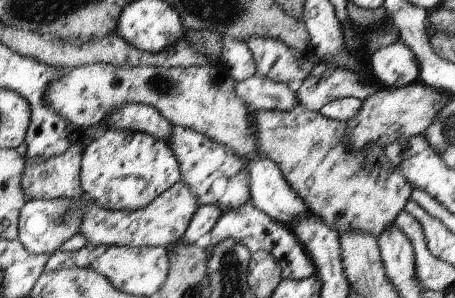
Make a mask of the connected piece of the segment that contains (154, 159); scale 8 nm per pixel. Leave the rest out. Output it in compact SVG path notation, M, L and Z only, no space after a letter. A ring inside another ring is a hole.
M106 129L100 136L91 141L82 152L82 163L80 164L80 184L83 191L89 194L93 200L105 209L138 210L147 207L163 192L170 190L181 180L181 166L174 150L169 144L158 140L146 133L122 129ZM127 134L131 135L131 142L125 144L123 139Z

